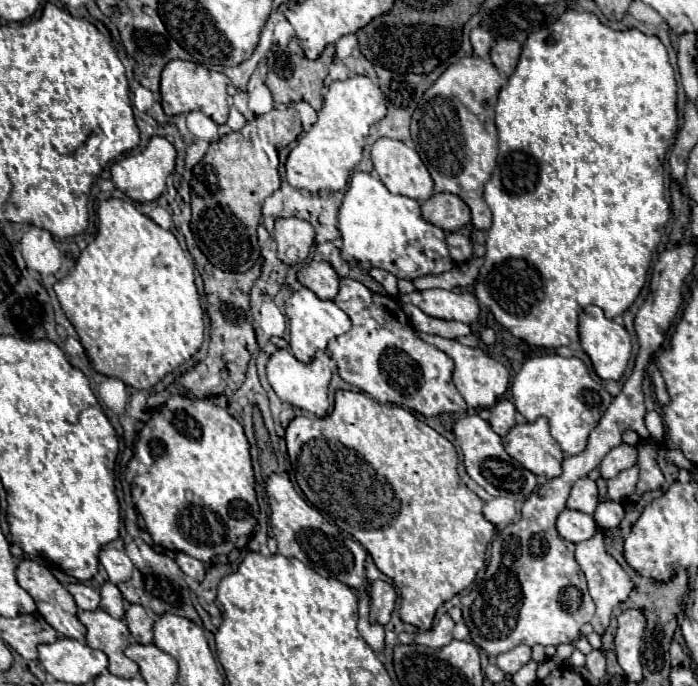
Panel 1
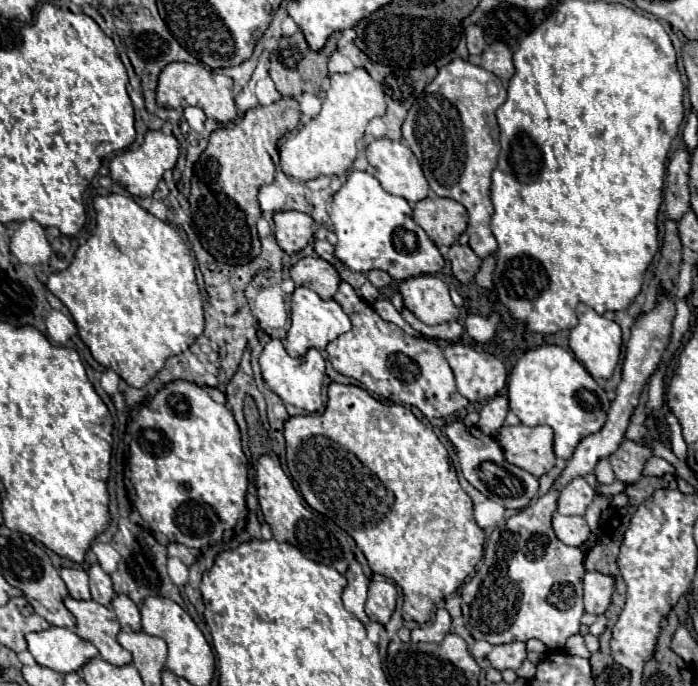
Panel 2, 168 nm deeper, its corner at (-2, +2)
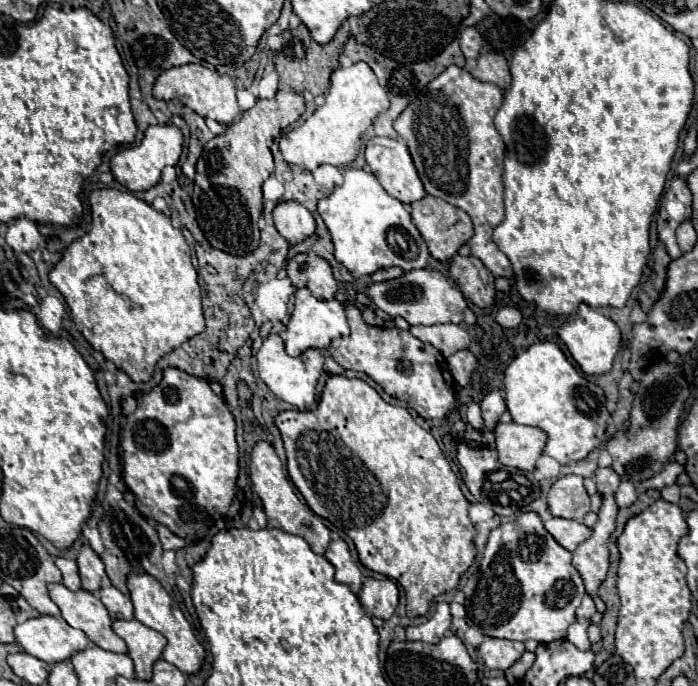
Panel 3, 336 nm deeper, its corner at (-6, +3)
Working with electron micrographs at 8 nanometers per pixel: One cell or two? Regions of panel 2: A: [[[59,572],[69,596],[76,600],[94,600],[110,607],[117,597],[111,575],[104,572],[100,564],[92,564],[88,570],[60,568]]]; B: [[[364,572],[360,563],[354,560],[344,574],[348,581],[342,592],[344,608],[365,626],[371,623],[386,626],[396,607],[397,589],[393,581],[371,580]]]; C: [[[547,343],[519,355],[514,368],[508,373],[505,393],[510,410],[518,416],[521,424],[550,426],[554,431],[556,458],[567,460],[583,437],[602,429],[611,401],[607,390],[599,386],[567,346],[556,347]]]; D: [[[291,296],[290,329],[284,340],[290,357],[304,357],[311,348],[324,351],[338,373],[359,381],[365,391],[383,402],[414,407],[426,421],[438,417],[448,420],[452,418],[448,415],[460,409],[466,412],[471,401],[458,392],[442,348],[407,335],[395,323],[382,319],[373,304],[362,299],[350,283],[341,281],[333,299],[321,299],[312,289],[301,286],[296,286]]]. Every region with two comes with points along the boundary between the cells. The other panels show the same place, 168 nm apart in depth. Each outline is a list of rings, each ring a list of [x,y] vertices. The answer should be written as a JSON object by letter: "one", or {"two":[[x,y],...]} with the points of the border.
{"A":{"two":[[87,570],[88,585],[91,599]]},"B":{"two":[[371,580],[367,587],[364,606],[367,617],[371,622]]},"C":"one","D":{"two":[[333,297],[349,319],[351,326],[347,331],[334,338],[325,347],[324,351]]}}

